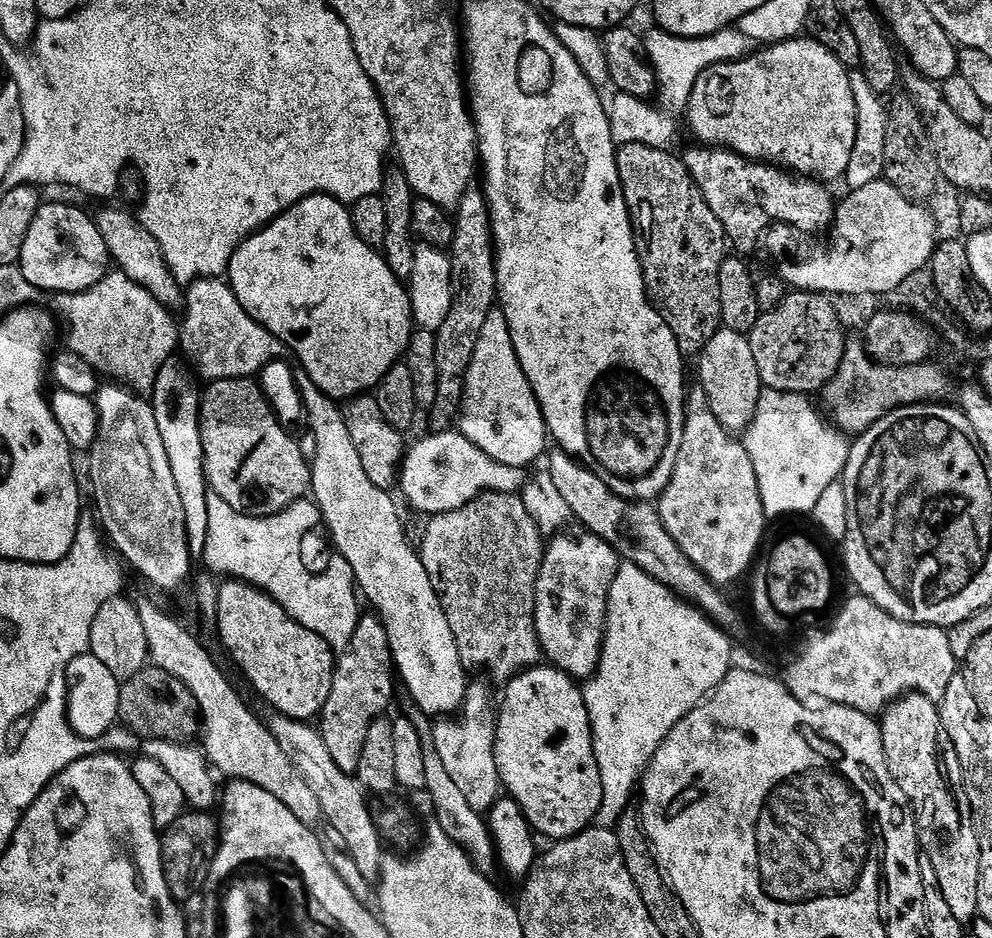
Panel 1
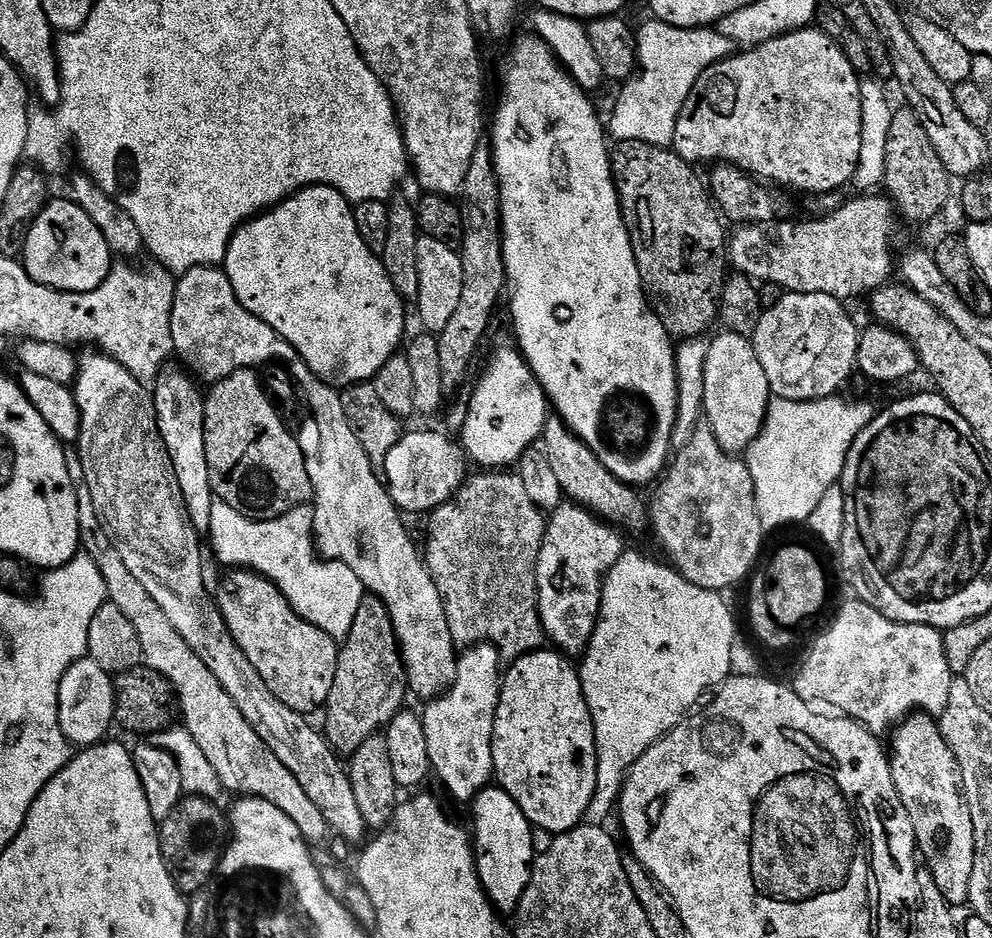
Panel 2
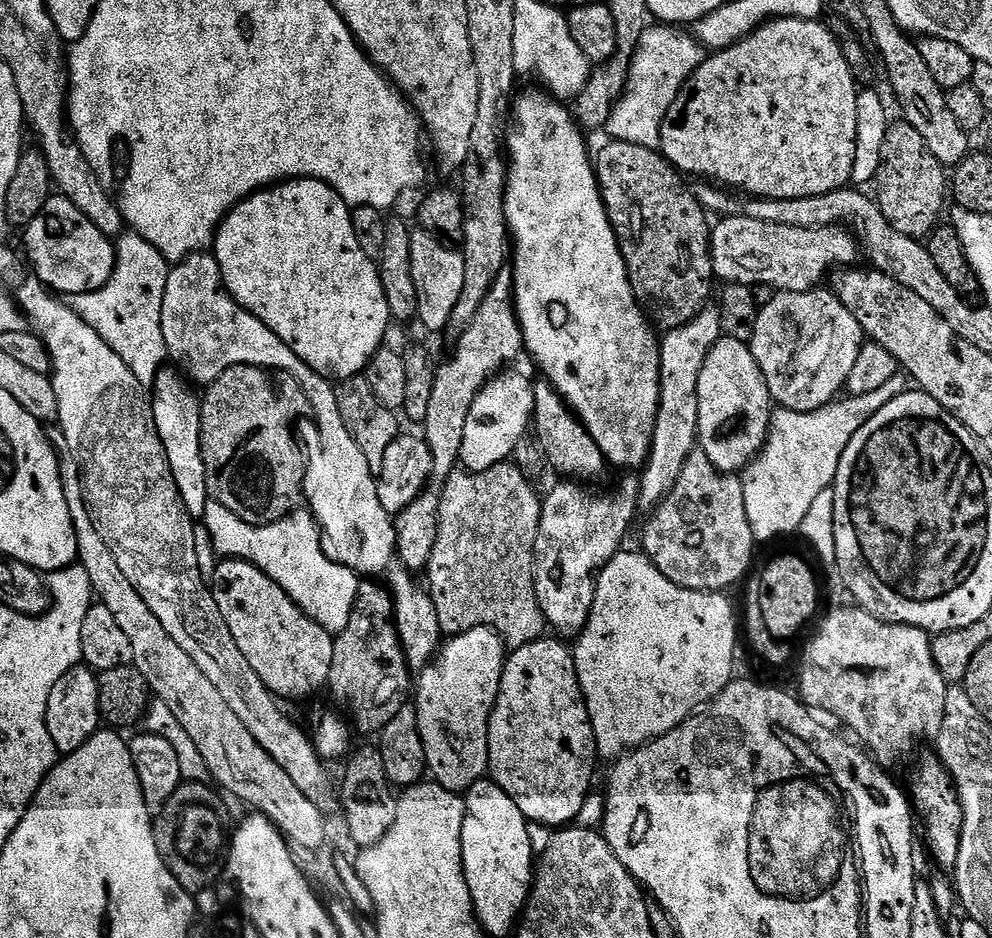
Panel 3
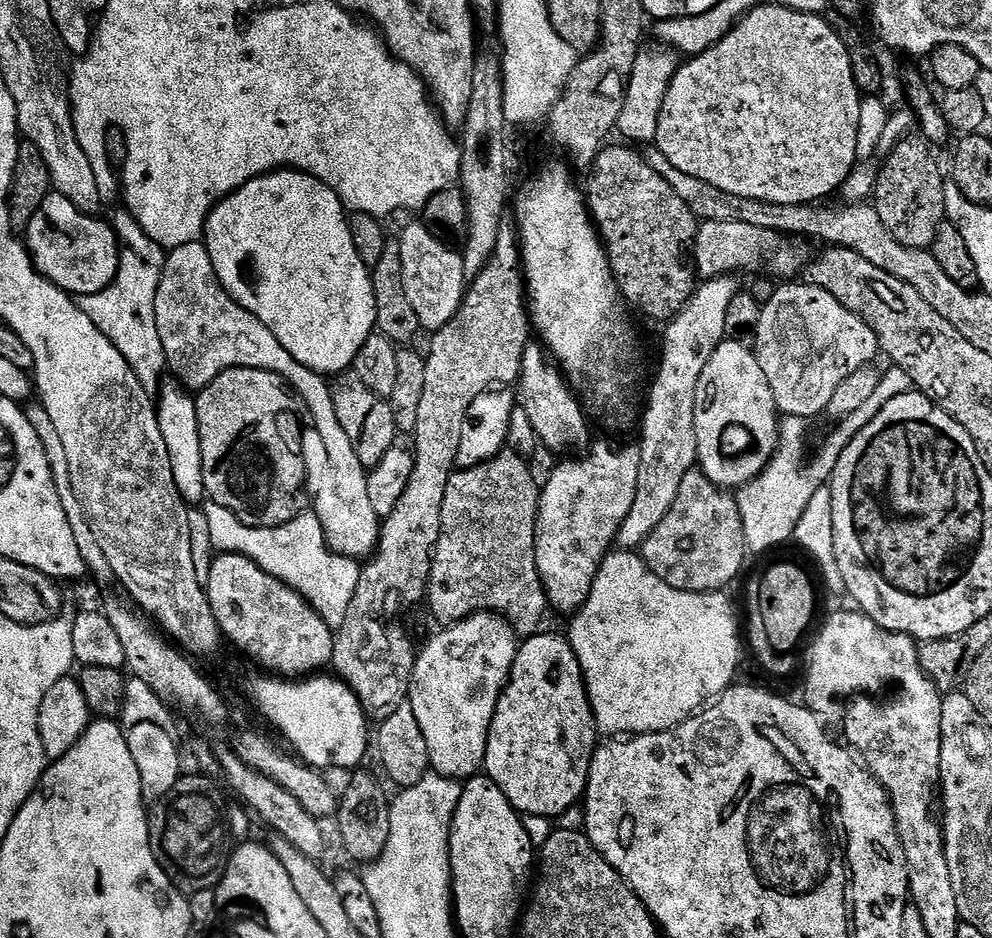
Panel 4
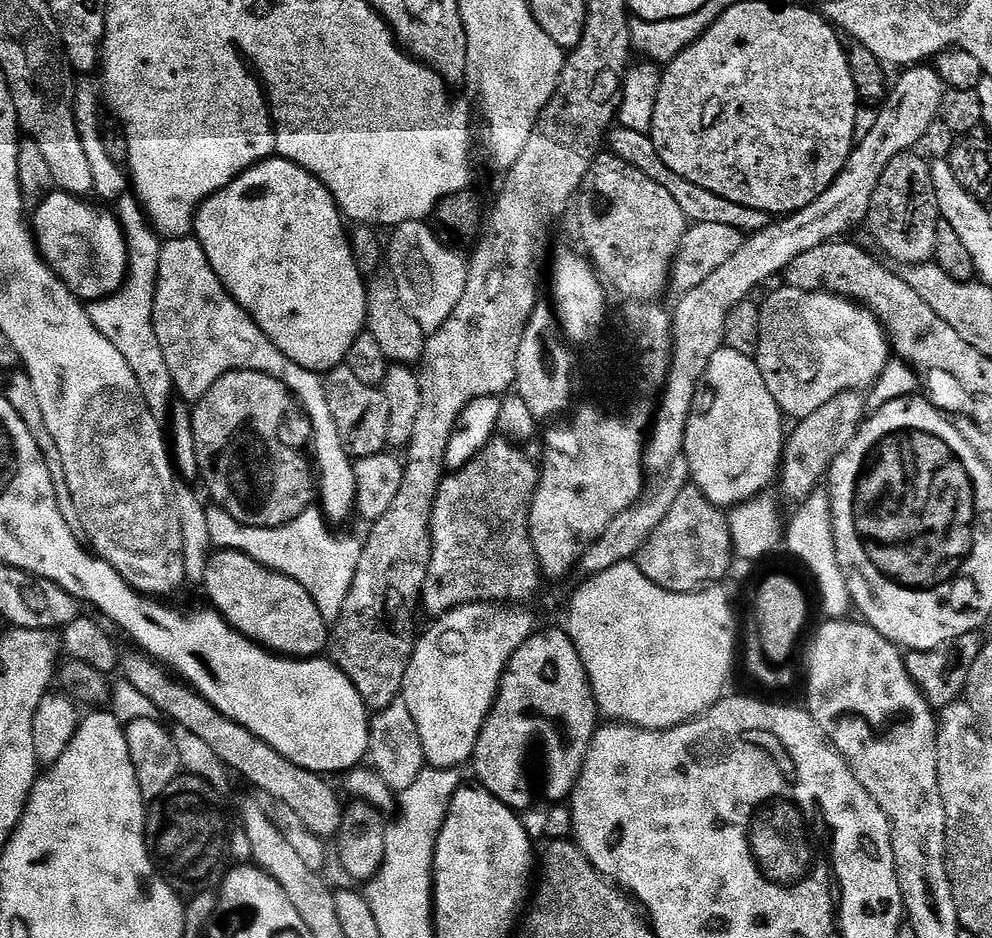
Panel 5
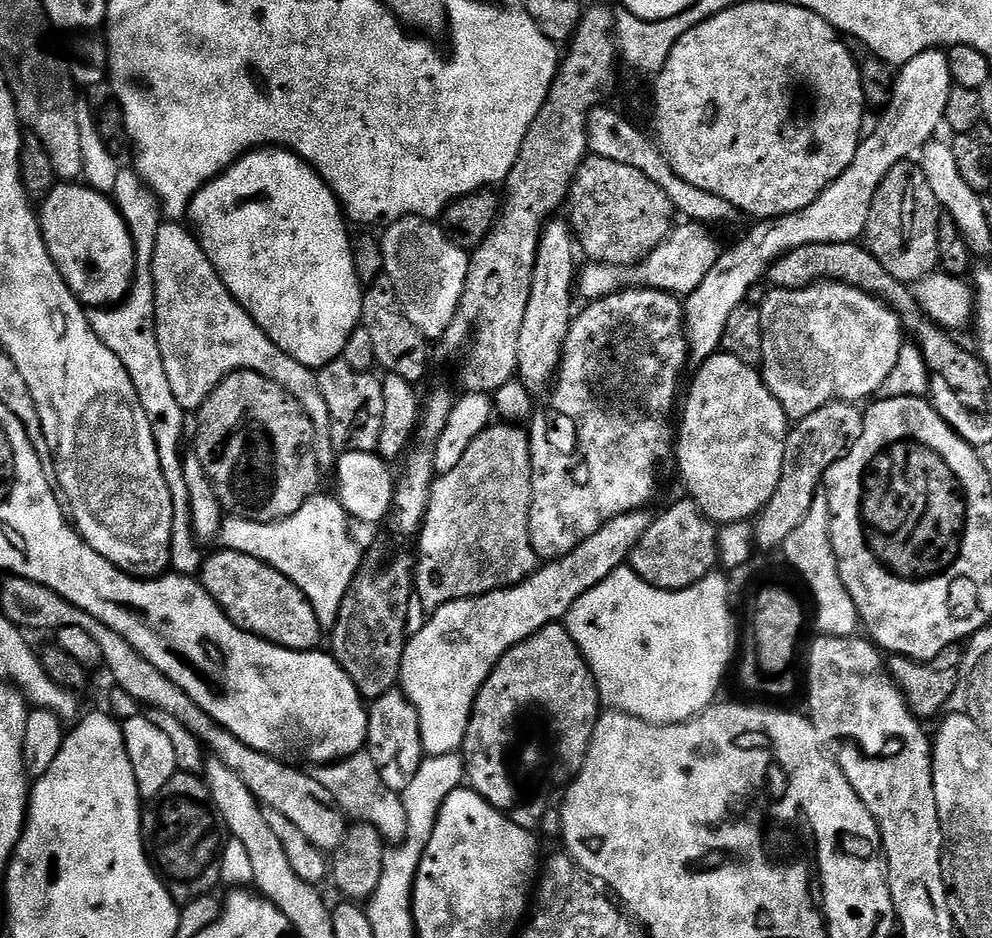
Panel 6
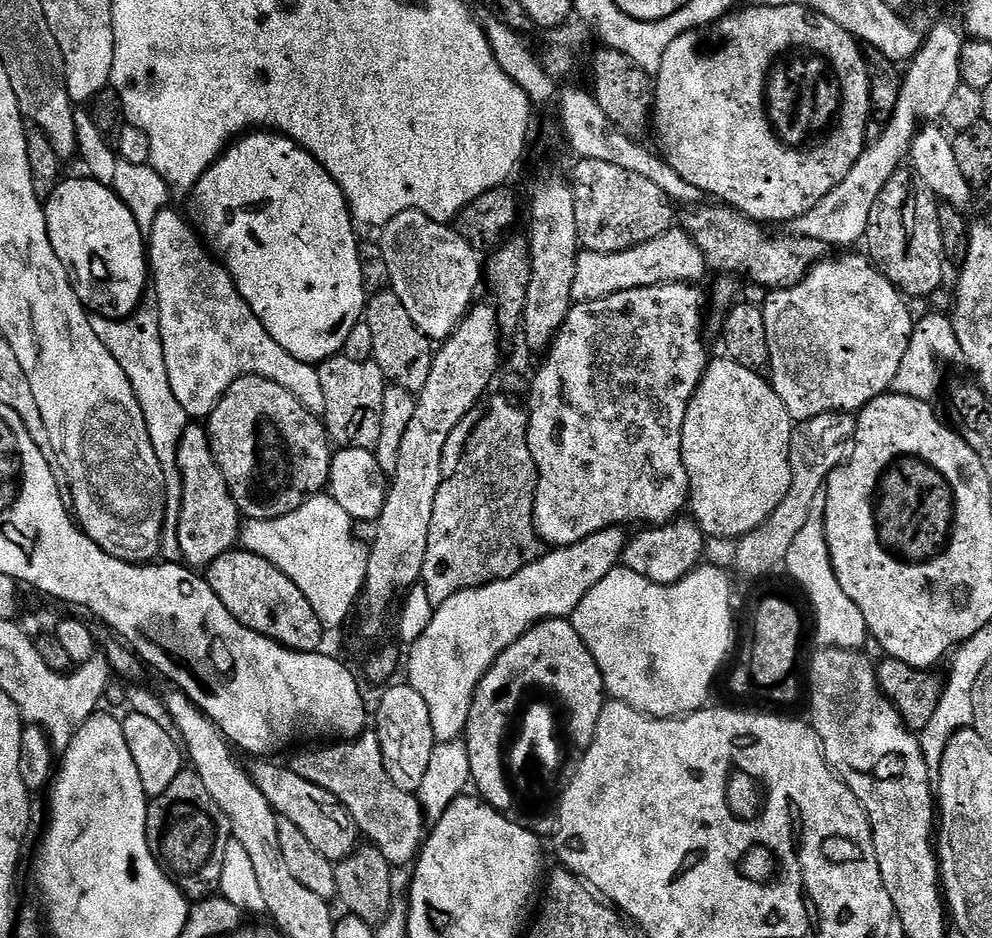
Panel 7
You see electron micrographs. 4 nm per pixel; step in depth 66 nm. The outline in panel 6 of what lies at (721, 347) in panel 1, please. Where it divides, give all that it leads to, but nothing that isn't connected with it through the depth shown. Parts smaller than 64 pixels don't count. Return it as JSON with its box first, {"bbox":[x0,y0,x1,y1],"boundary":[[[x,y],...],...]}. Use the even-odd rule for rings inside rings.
{"bbox":[674,351,790,526],"boundary":[[[719,351],[715,356],[711,356],[706,363],[699,365],[695,369],[696,377],[692,380],[692,385],[687,385],[686,396],[688,392],[688,401],[683,401],[682,412],[684,408],[684,421],[678,424],[678,439],[674,444],[674,461],[680,467],[680,476],[684,479],[684,484],[688,487],[687,495],[700,508],[701,514],[717,526],[725,526],[732,523],[742,523],[751,521],[764,510],[778,489],[779,479],[782,476],[783,459],[786,455],[786,442],[790,429],[788,415],[782,410],[778,398],[764,384],[764,377],[753,365],[740,361],[738,358],[730,355],[726,351]]]}

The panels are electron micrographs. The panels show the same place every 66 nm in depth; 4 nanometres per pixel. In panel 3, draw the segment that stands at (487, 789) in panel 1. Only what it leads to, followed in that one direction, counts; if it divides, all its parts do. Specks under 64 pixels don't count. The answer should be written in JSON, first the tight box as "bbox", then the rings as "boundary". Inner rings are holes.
{"bbox":[414,628,506,794],"boundary":[[[471,628],[445,639],[436,659],[419,673],[420,680],[418,676],[415,681],[414,707],[426,750],[427,771],[431,779],[446,790],[464,794],[474,782],[485,779],[488,772],[488,723],[500,693],[505,659],[506,645],[495,630]]]}

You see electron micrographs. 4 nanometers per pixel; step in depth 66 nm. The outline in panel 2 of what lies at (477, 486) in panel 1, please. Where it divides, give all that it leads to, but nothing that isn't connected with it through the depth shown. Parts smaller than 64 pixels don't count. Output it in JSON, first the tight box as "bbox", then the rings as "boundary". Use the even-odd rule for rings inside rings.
{"bbox":[382,430,468,513],"boundary":[[[428,430],[410,433],[407,431],[401,435],[399,442],[395,444],[393,450],[390,450],[384,459],[382,476],[386,483],[386,491],[401,513],[431,513],[438,505],[442,505],[450,500],[457,489],[463,485],[468,472],[466,470],[468,464],[463,449],[457,443],[456,445],[452,444],[450,439],[452,438],[444,432],[440,434]]]}

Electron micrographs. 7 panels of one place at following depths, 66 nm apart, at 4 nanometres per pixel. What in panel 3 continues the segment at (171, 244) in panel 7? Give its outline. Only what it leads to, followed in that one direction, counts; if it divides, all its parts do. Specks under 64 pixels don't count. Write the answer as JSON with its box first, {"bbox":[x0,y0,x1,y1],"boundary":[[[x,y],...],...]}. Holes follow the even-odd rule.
{"bbox":[162,251,442,670],"boundary":[[[207,251],[196,252],[188,256],[178,264],[171,265],[166,278],[166,290],[162,298],[162,338],[166,338],[166,350],[168,360],[193,385],[207,386],[213,384],[226,370],[230,370],[239,364],[249,364],[255,368],[289,372],[300,383],[308,404],[312,407],[312,416],[316,419],[316,428],[320,431],[320,460],[324,463],[324,473],[316,480],[316,489],[310,492],[310,511],[316,518],[320,529],[320,545],[326,554],[326,558],[333,560],[335,564],[341,564],[356,573],[361,578],[382,578],[389,592],[392,593],[392,611],[396,621],[396,629],[400,635],[400,645],[404,647],[404,656],[408,660],[409,669],[423,670],[436,659],[436,653],[442,647],[442,633],[438,622],[438,610],[434,610],[434,602],[431,595],[423,587],[420,588],[412,581],[413,573],[400,563],[396,554],[396,525],[394,516],[383,509],[379,502],[377,477],[370,462],[366,462],[366,454],[354,442],[352,432],[342,422],[342,413],[338,410],[338,398],[331,380],[325,380],[282,338],[275,336],[265,324],[254,314],[250,314],[237,300],[232,299],[224,289],[224,279],[220,273],[220,267],[215,255]]]}

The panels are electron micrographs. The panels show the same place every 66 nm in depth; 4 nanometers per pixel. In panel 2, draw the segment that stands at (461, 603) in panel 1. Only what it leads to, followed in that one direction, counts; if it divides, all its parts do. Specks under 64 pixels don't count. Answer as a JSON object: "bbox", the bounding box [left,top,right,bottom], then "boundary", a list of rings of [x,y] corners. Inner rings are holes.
{"bbox":[426,470,546,662],"boundary":[[[484,470],[479,473],[481,476],[469,475],[464,480],[463,485],[457,489],[455,495],[450,500],[431,511],[427,517],[428,520],[428,556],[426,552],[426,567],[429,574],[432,575],[434,586],[444,603],[446,610],[446,622],[450,626],[453,644],[461,649],[467,650],[481,642],[487,642],[500,655],[501,661],[511,662],[518,657],[524,656],[528,652],[537,651],[541,647],[540,643],[545,643],[546,637],[544,627],[540,624],[540,618],[536,614],[536,567],[538,566],[538,554],[544,541],[544,529],[546,527],[546,516],[543,511],[536,508],[534,503],[530,502],[528,494],[522,480],[508,470]]]}

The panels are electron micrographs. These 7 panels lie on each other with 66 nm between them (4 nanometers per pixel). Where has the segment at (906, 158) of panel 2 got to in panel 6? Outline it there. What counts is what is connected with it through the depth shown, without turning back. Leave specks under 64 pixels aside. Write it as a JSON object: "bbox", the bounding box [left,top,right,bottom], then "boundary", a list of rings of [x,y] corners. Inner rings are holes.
{"bbox":[866,163,941,286],"boundary":[[[919,163],[896,164],[894,170],[886,174],[882,186],[878,186],[878,194],[874,194],[866,247],[898,282],[915,286],[919,280],[937,271],[940,262],[938,226],[941,215],[934,190],[930,190]]]}

